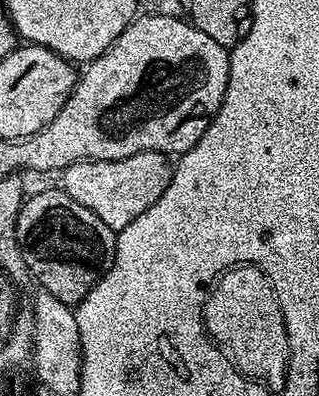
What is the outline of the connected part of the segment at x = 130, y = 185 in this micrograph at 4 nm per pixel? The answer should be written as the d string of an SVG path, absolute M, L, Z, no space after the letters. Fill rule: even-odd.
M139 152L121 160L80 160L63 169L62 190L78 206L86 206L86 210L98 214L106 226L119 230L130 226L138 214L146 214L162 198L162 190L172 181L173 165L168 160L163 152Z

